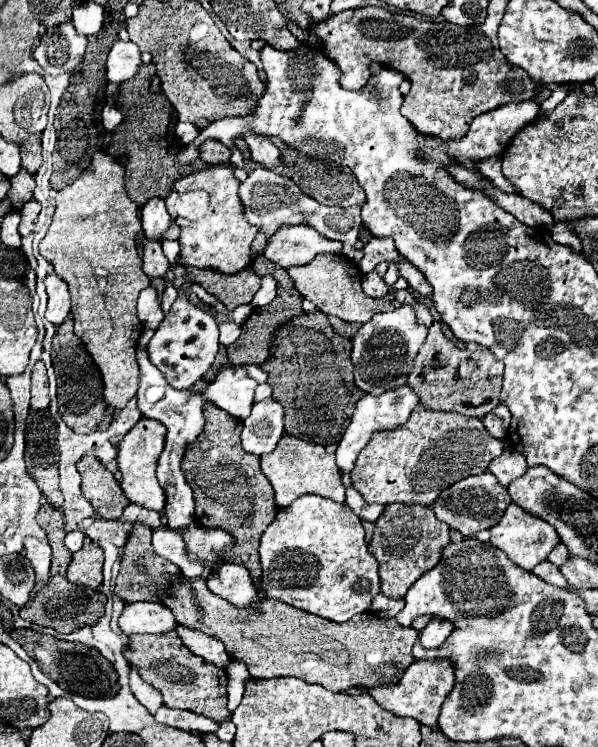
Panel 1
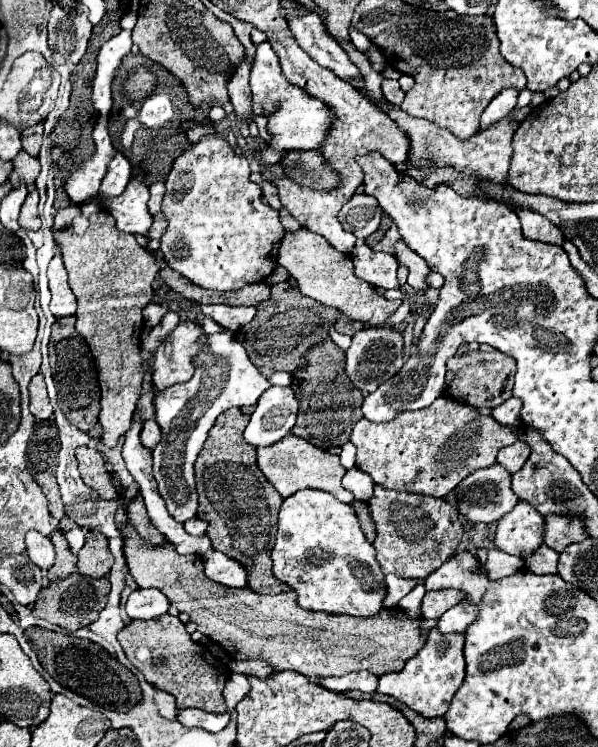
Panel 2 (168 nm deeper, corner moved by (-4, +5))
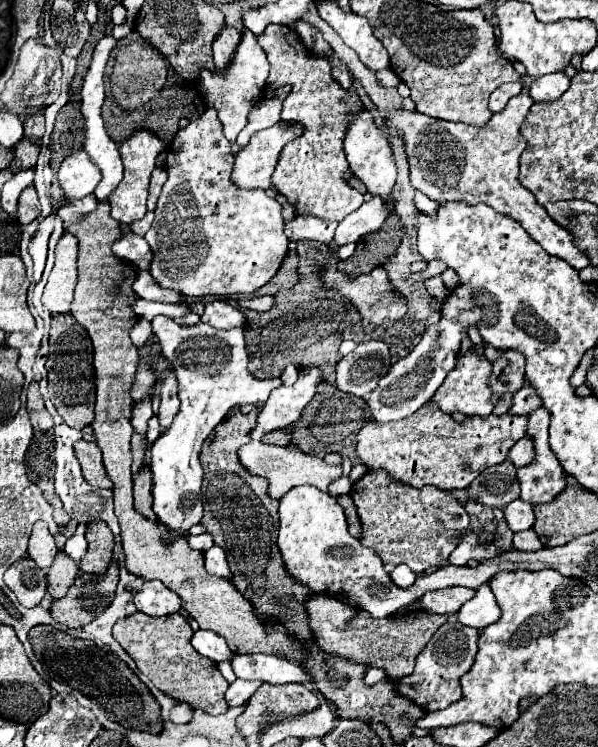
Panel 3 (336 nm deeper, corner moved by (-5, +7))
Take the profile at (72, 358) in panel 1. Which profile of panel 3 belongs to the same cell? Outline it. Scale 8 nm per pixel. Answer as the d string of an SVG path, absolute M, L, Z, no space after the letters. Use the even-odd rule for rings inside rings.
M71 313L53 315L49 337L49 395L59 415L73 429L83 429L95 417L95 371L93 371L93 345L87 331L73 319Z

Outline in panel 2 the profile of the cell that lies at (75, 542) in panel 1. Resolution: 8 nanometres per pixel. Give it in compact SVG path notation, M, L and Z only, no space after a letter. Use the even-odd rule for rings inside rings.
M74 527L72 531L66 533L66 539L68 539L68 545L72 549L72 553L78 553L84 545L84 539L86 539L86 529L82 527Z

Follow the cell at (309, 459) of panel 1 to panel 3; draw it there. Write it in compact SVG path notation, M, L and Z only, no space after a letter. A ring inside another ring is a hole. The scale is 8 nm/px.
M249 441L239 449L239 459L251 473L257 473L269 481L269 497L273 499L281 499L297 485L313 485L321 491L329 491L329 485L343 475L341 465L329 465L317 455L303 453L297 445L269 445L263 441Z

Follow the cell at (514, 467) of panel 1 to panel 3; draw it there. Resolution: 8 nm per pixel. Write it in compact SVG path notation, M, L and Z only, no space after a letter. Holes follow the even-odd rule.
M523 437L519 439L511 451L509 451L509 457L507 457L515 467L523 467L527 463L533 461L533 441L529 437Z

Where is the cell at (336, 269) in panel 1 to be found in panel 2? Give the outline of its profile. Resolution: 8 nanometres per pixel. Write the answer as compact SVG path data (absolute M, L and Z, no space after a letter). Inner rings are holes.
M298 229L294 233L286 233L280 245L278 263L298 281L298 289L302 295L312 297L324 305L340 309L346 317L360 321L364 325L380 325L384 323L400 305L402 301L386 301L376 287L358 279L354 275L354 265L350 255L336 251L322 235L316 235L306 229Z

